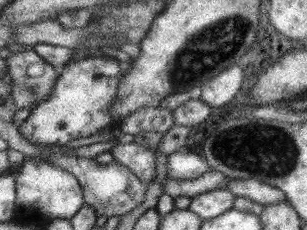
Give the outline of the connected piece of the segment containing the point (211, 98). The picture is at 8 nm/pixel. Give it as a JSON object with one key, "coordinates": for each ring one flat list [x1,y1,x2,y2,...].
{"coordinates":[[240,64,232,65,200,86,200,98,211,107,224,106,232,102,242,82,244,82,244,70,240,68]]}

